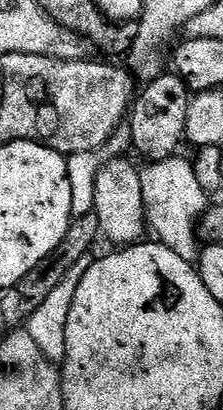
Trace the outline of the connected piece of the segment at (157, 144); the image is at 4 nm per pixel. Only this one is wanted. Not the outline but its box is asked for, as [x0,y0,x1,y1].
[126,74,190,161]

